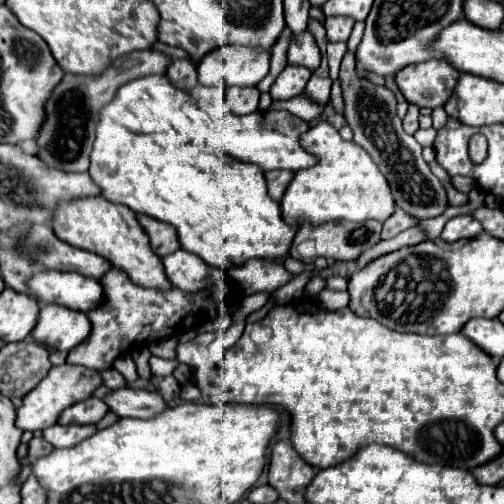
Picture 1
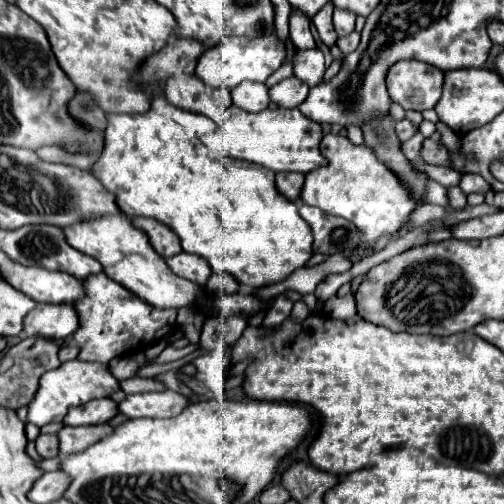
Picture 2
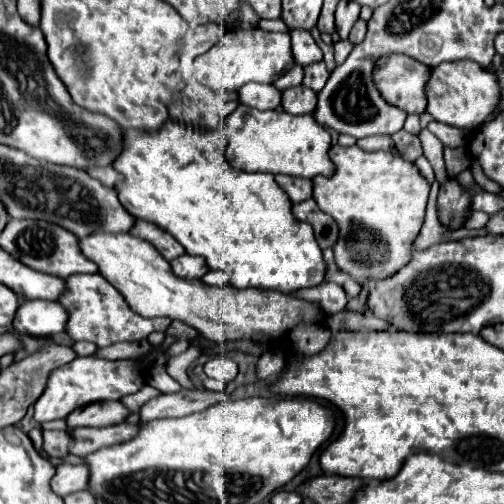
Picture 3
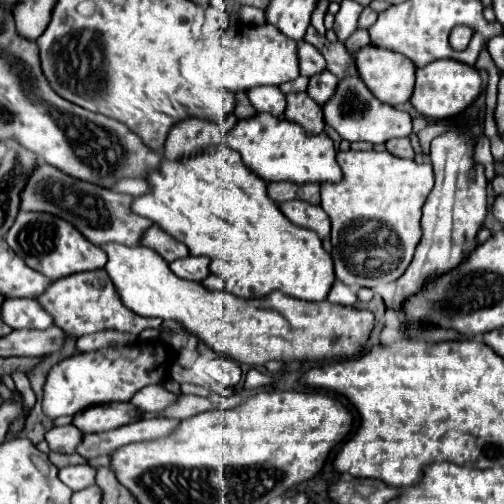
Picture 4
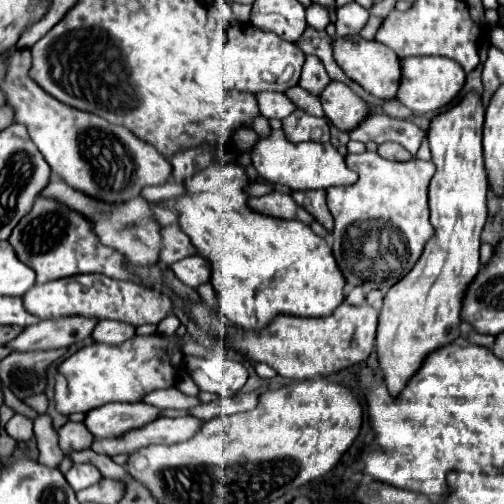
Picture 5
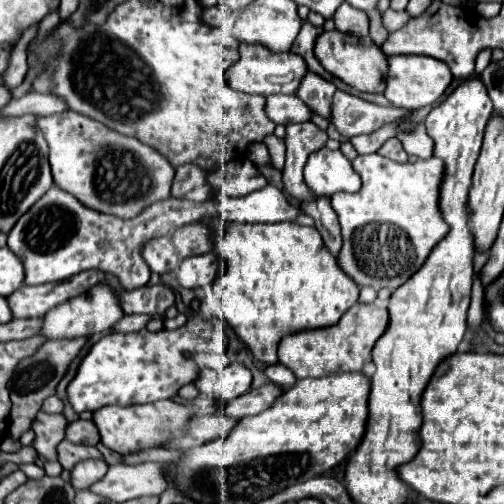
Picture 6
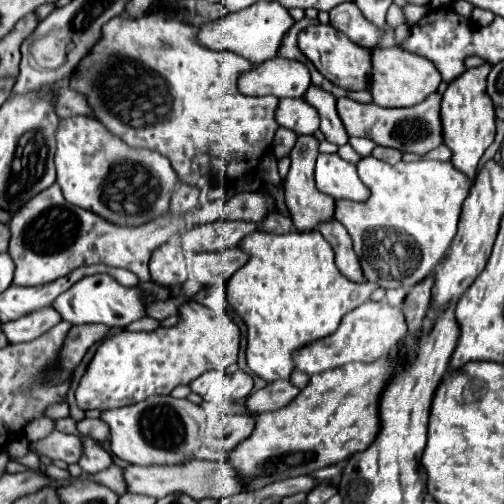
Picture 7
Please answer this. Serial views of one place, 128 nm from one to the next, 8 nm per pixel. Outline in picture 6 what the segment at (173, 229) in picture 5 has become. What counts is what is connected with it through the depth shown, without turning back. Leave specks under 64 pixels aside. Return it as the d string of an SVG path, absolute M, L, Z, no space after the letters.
M196 222L196 224L186 224L180 230L176 230L172 234L172 244L178 250L178 256L184 260L188 256L196 256L196 254L206 254L210 250L214 250L214 240L212 236L208 236L208 228L204 228L204 224Z

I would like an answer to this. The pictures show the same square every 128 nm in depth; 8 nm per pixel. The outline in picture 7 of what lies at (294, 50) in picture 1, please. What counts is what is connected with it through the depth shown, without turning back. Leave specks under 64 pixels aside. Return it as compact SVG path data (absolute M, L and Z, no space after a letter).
M432 94L428 96L428 100L410 108L382 108L378 104L362 104L352 98L338 98L338 116L348 136L370 138L378 146L398 148L400 152L414 152L418 156L424 156L426 152L442 144L440 94Z

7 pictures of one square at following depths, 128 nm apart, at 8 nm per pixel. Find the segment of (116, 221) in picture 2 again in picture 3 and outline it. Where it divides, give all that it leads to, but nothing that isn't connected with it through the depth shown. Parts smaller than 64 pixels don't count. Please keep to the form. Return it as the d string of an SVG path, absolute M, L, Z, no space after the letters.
M96 232L86 238L78 240L82 254L98 264L98 272L114 284L114 288L124 296L128 304L132 304L134 312L140 316L156 318L168 316L172 320L186 322L194 326L200 336L214 340L214 342L228 342L238 338L252 338L252 340L270 340L282 336L298 322L318 322L318 310L312 302L298 300L290 294L278 290L238 290L232 286L208 286L202 280L186 280L176 278L170 268L170 262L152 248L146 240L132 236L130 232Z

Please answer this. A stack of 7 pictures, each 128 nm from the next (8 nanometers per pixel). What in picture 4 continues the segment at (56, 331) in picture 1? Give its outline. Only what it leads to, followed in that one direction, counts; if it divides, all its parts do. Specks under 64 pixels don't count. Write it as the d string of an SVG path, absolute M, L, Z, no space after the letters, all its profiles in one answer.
M16 298L6 300L2 306L2 320L14 330L46 330L54 326L52 314L48 314L36 300L32 298Z

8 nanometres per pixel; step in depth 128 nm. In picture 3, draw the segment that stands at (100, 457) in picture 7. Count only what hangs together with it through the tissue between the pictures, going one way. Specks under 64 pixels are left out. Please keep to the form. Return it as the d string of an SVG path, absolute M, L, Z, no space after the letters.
M60 464L56 468L54 478L50 480L50 488L52 492L58 492L60 498L78 492L78 490L86 490L88 486L88 468L84 464L80 466L70 466L70 464Z

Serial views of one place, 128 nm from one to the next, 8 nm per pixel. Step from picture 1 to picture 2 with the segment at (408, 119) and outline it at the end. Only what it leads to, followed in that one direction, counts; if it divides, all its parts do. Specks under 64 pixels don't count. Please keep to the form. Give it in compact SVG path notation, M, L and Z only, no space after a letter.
M404 118L404 120L396 122L396 132L398 132L398 138L404 142L404 140L410 140L418 132L418 128L410 120Z

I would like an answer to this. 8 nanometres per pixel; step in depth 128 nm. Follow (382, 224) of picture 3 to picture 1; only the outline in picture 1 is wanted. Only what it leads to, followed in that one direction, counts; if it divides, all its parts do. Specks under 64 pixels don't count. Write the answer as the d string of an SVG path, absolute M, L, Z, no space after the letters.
M320 120L316 126L308 128L300 136L300 144L306 152L318 158L318 164L294 172L292 184L288 184L288 192L284 192L280 200L286 224L300 228L304 222L316 226L332 220L364 222L368 218L384 222L394 212L390 186L370 154L354 142L344 142L330 122Z

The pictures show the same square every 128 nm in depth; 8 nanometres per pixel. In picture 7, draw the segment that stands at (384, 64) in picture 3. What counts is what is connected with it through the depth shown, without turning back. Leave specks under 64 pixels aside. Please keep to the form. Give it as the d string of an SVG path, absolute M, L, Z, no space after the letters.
M324 24L308 26L300 32L298 46L312 60L318 72L326 76L330 82L346 90L366 90L368 88L368 72L372 72L372 50L352 44L352 40L348 40L342 32L336 32L336 28L324 26Z

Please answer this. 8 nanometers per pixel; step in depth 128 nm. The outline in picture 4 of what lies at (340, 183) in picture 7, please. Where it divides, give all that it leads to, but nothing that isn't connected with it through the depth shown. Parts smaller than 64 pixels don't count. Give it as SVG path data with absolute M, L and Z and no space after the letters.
M254 114L250 118L242 118L236 126L226 134L228 146L240 152L244 166L264 178L272 180L288 180L296 184L304 182L340 182L342 170L336 162L336 148L326 132L306 134L300 124L292 124L286 118L276 118L272 114Z

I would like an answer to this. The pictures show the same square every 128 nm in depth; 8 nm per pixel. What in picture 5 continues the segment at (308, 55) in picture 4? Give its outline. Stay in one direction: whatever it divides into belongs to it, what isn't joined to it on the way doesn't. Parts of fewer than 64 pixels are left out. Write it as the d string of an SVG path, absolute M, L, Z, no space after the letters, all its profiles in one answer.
M306 56L302 76L300 76L300 86L304 90L308 90L310 94L318 96L326 88L328 82L330 82L330 78L324 70L322 60L318 60L318 56Z

